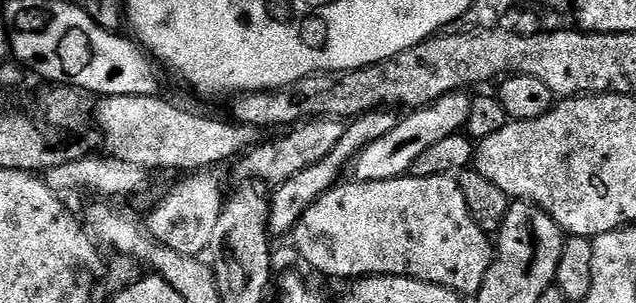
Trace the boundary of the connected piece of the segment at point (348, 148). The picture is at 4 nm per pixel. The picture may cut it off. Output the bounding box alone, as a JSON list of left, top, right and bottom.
[267,109,400,237]

